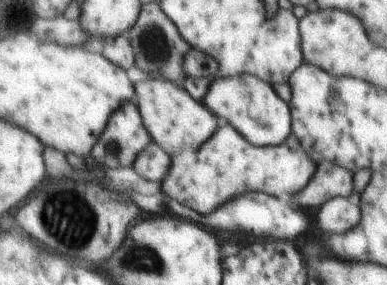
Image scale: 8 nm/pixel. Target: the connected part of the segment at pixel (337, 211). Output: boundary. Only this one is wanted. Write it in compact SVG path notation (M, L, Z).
M334 197L320 206L320 228L324 232L344 234L360 220L360 210L354 199Z

